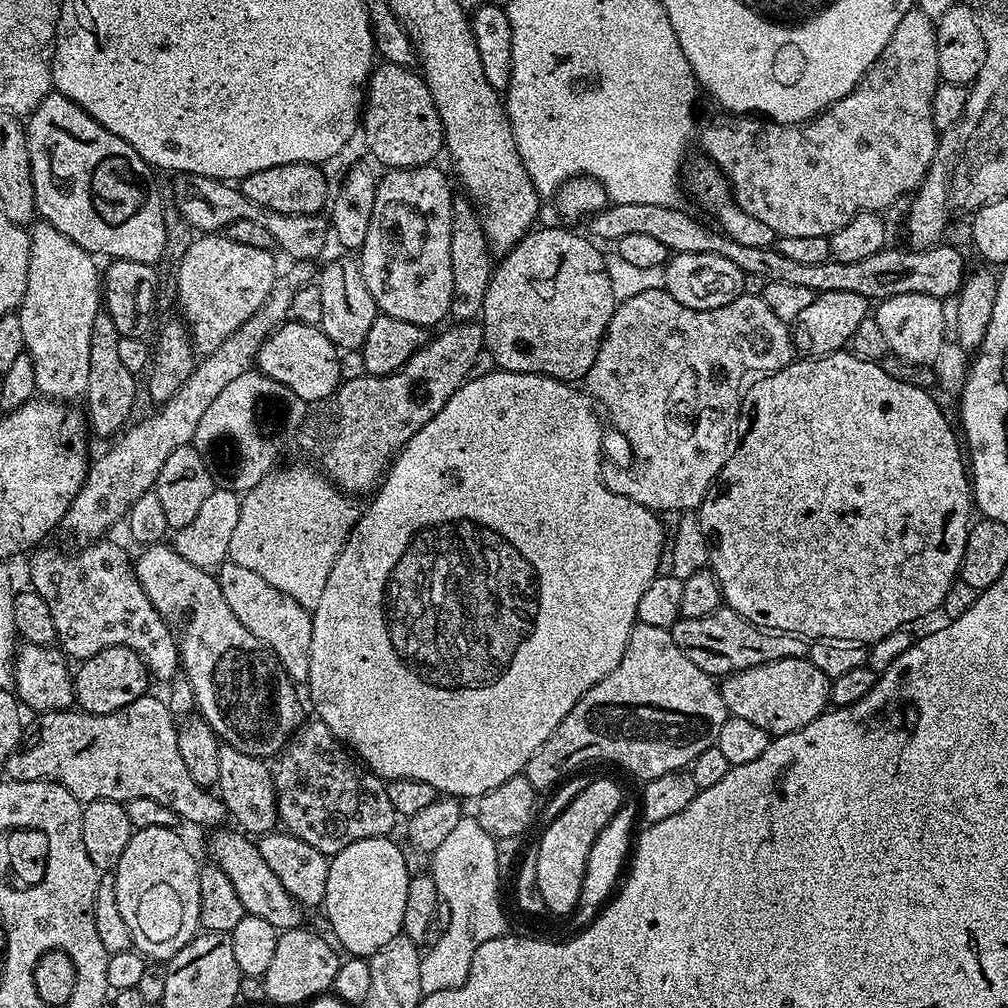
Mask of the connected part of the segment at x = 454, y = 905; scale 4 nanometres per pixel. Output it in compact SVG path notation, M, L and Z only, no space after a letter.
M462 818L442 846L431 853L430 875L440 891L441 900L450 906L450 926L441 938L420 958L420 976L424 995L438 994L438 990L454 990L466 982L472 970L474 950L490 938L498 938L509 931L504 908L500 905L500 860L496 857L498 841L486 834L474 818Z

